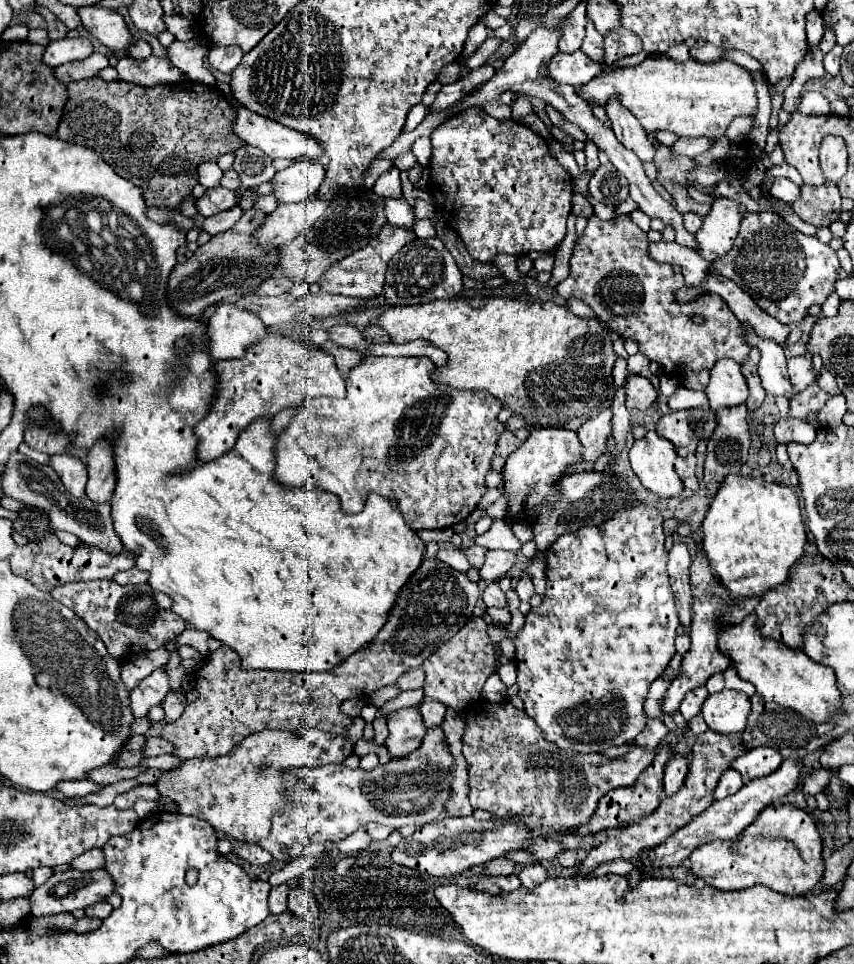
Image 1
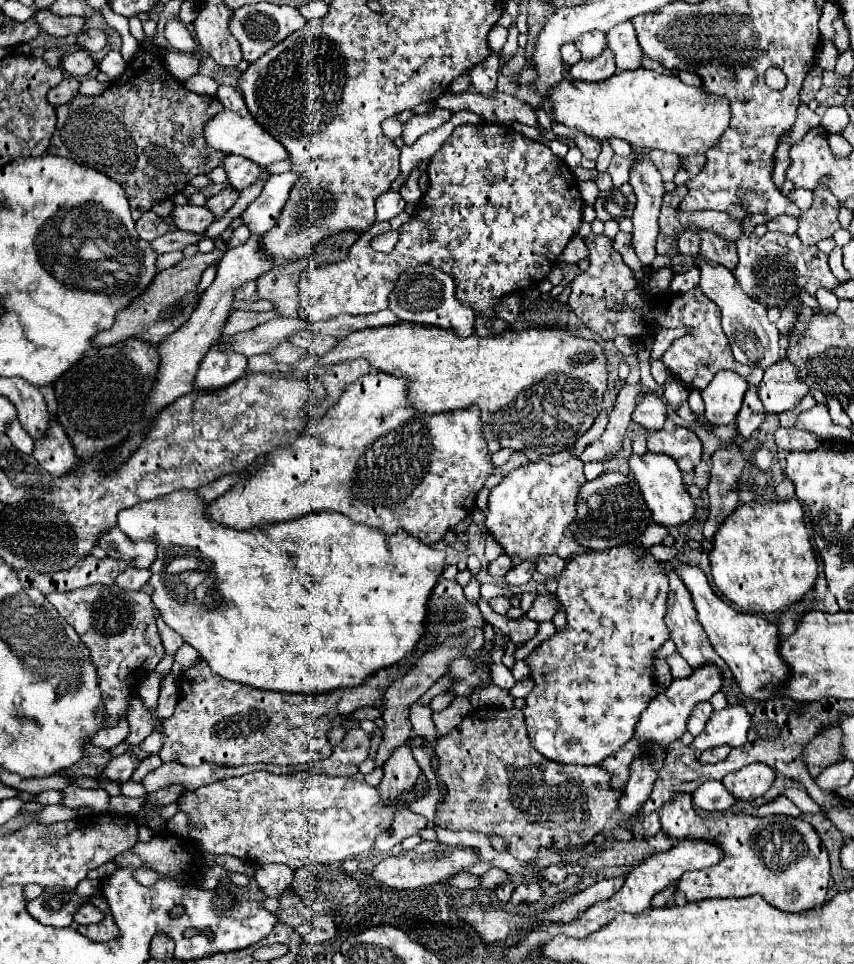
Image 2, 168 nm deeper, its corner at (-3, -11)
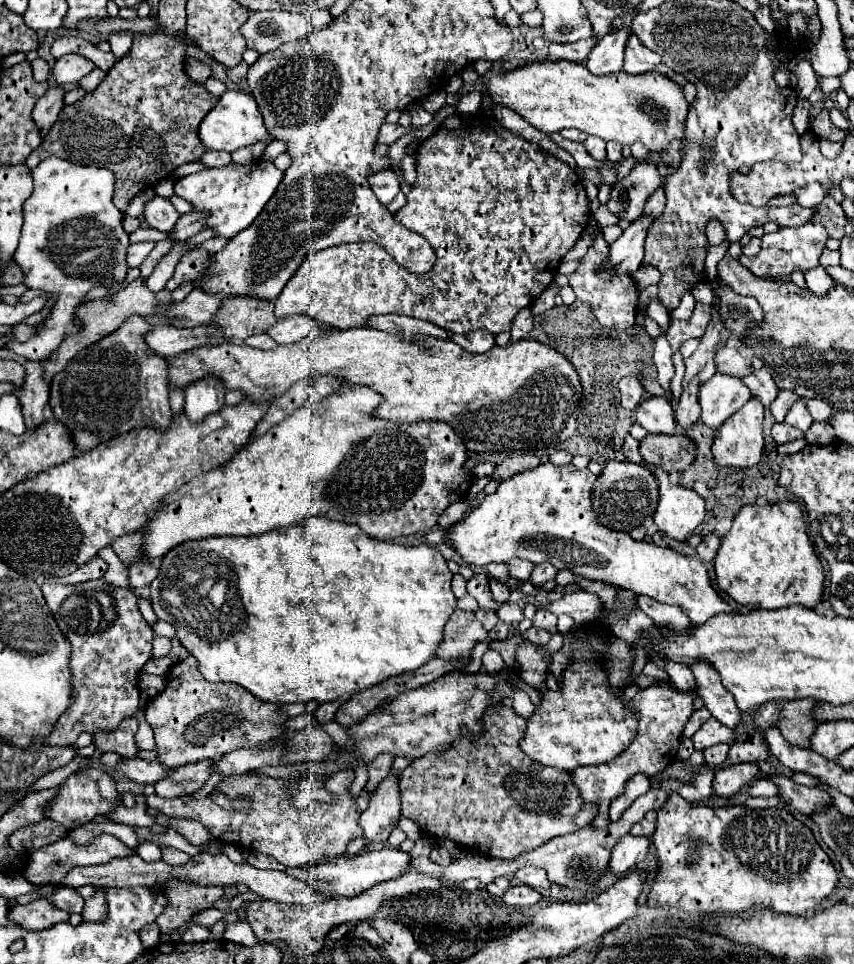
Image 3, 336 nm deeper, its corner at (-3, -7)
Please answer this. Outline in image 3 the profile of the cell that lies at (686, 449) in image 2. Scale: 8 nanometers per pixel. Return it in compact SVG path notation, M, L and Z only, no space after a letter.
M647 434L641 440L639 452L643 460L651 466L659 466L665 472L683 472L691 466L691 462L697 456L695 442L683 434Z

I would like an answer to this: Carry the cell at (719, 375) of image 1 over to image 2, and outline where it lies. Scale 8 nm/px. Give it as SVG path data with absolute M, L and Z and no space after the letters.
M717 374L713 382L701 392L705 402L705 418L711 424L733 424L747 388L749 384L739 374Z

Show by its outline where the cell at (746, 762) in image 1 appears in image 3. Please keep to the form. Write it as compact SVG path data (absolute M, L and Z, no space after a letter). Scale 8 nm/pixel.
M735 764L715 772L713 790L717 796L735 796L759 776L761 776L761 768L757 764Z

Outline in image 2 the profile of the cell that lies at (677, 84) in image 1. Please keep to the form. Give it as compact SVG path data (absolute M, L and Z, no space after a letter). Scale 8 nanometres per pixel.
M645 68L635 72L615 72L609 80L593 82L593 84L565 78L549 90L549 100L551 100L551 114L555 122L565 124L569 128L577 128L587 136L593 136L595 140L619 138L629 142L633 148L643 148L643 150L659 148L679 156L705 154L705 150L709 150L713 142L717 142L717 138L729 126L729 118L731 118L729 102L725 102L725 98L707 96L703 88L687 86L677 76L665 76Z

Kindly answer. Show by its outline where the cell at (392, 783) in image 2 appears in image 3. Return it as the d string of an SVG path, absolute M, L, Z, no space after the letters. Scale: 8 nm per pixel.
M389 772L385 782L381 782L381 786L371 794L369 806L359 818L363 836L369 842L387 842L391 830L397 828L401 816L401 790L397 790L399 780L399 774Z

